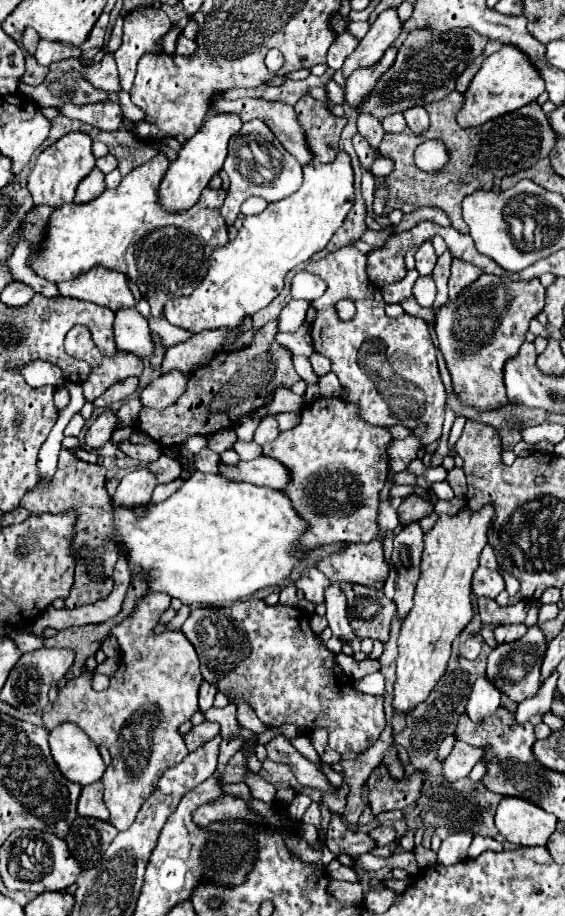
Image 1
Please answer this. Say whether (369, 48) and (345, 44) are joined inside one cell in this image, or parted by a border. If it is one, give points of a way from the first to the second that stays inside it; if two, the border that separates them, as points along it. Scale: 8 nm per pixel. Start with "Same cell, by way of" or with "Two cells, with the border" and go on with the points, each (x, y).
Two cells, with the border (342, 70), (342, 67), (344, 66), (344, 61), (346, 61), (346, 59), (356, 50), (356, 47), (358, 47), (359, 45), (359, 40)

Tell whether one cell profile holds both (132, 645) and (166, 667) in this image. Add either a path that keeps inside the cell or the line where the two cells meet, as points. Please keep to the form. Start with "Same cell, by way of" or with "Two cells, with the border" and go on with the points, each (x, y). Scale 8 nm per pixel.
Same cell, by way of (153, 652)

